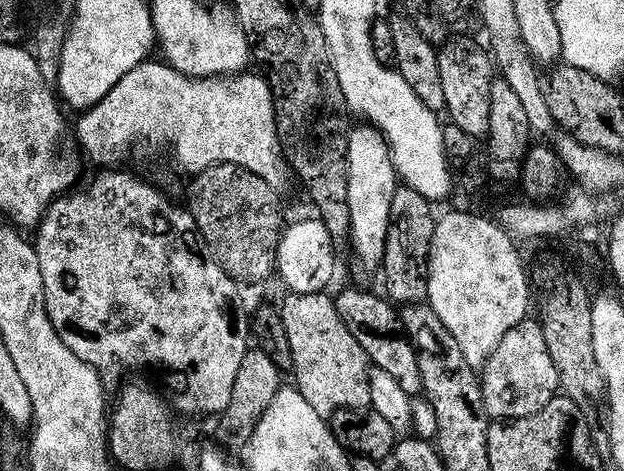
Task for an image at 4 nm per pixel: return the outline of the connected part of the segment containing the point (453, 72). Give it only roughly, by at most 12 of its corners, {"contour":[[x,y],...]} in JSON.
{"contour":[[469,35],[438,48],[449,123],[488,130],[496,69]]}

